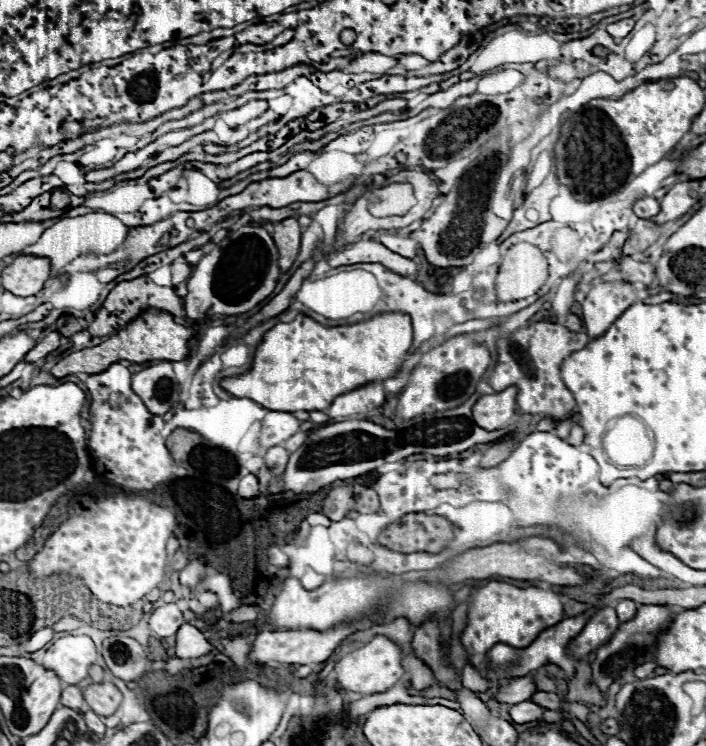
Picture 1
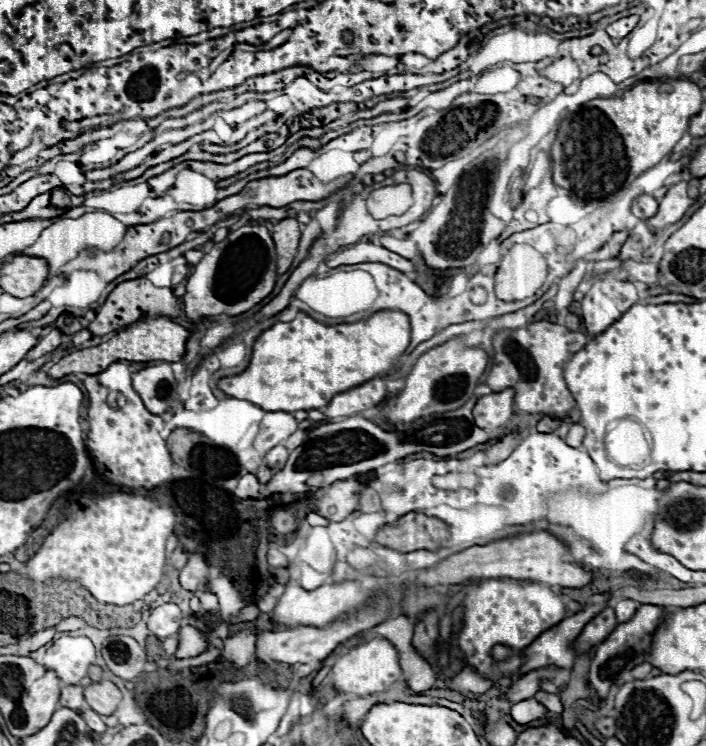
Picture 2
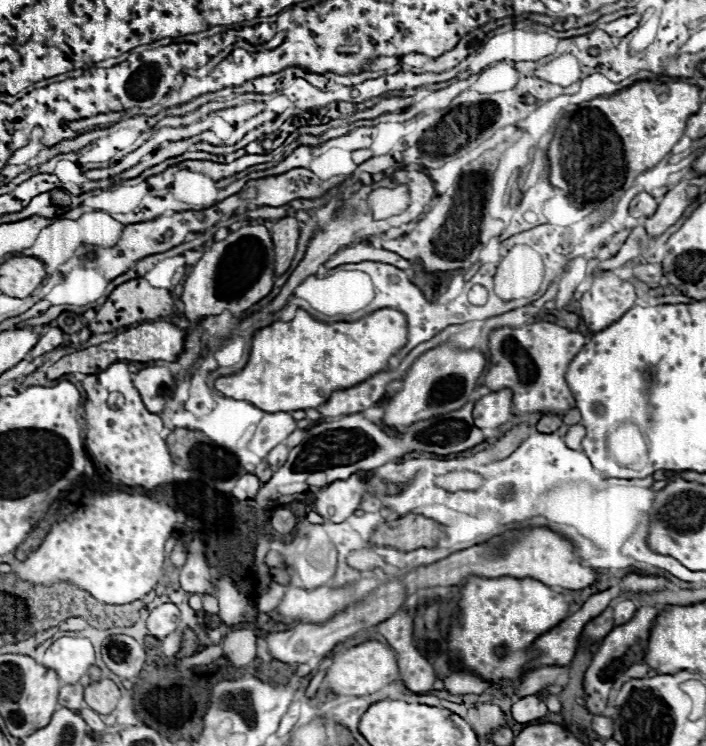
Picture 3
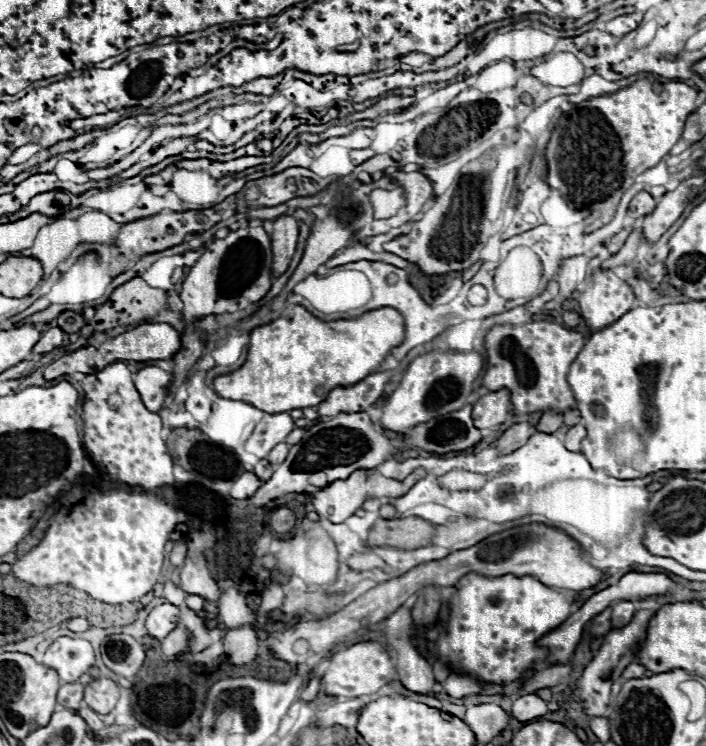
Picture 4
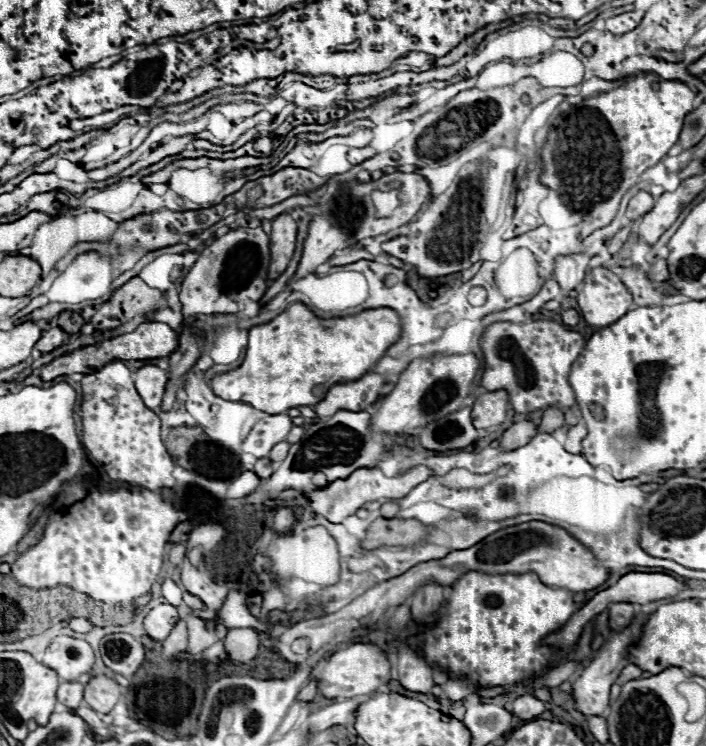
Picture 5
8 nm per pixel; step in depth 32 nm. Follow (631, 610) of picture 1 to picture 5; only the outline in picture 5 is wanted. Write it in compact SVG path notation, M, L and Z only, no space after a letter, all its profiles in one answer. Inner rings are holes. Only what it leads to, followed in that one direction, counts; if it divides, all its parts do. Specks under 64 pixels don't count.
M616 602L616 604L610 604L610 620L608 620L608 626L612 632L620 632L624 630L634 618L634 610L632 610L632 604L628 602Z

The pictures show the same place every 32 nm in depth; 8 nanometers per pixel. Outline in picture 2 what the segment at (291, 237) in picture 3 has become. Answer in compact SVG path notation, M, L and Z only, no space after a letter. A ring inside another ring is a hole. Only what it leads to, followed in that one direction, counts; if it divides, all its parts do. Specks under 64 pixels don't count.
M284 218L284 220L276 222L274 230L272 230L272 238L276 244L278 274L284 274L290 268L290 264L296 256L296 250L298 250L300 228L298 228L296 218Z

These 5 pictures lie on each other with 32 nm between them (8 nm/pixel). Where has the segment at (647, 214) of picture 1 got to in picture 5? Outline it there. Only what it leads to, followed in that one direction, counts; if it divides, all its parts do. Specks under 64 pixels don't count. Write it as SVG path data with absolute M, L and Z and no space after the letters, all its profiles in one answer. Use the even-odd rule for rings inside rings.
M642 190L639 191L632 200L630 200L626 214L628 218L636 220L640 218L640 216L644 216L646 212L650 212L650 210L652 210L652 206L654 206L652 196L650 196L650 193Z

